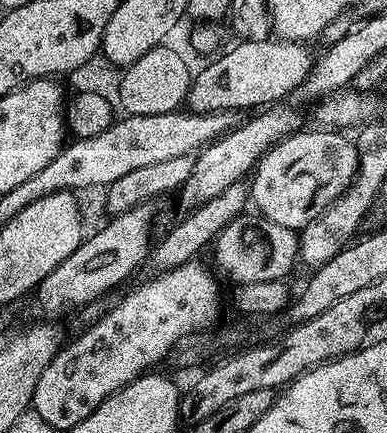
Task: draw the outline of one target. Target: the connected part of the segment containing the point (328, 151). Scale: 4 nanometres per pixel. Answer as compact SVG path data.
M297 130L270 147L260 156L249 175L249 199L253 205L255 202L254 210L263 218L273 221L277 225L285 225L285 229L296 233L302 232L303 228L308 227L325 208L333 205L333 201L337 201L337 197L341 197L341 193L345 193L345 189L353 181L355 174L359 172L361 154L360 148L355 148L343 136L346 134L340 133L338 130L307 130Z

